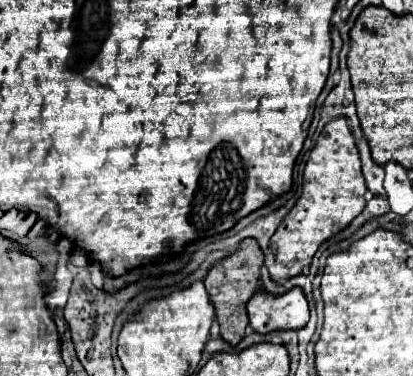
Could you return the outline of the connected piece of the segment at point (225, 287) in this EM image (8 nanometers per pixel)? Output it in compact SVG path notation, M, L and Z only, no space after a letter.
M244 239L238 253L230 255L222 263L214 265L204 279L206 291L210 295L210 301L216 309L216 319L220 325L220 337L230 343L238 345L244 337L244 331L248 327L248 313L246 313L246 303L252 299L252 295L258 291L258 279L260 279L260 267L264 263L264 253L258 247L254 239Z

